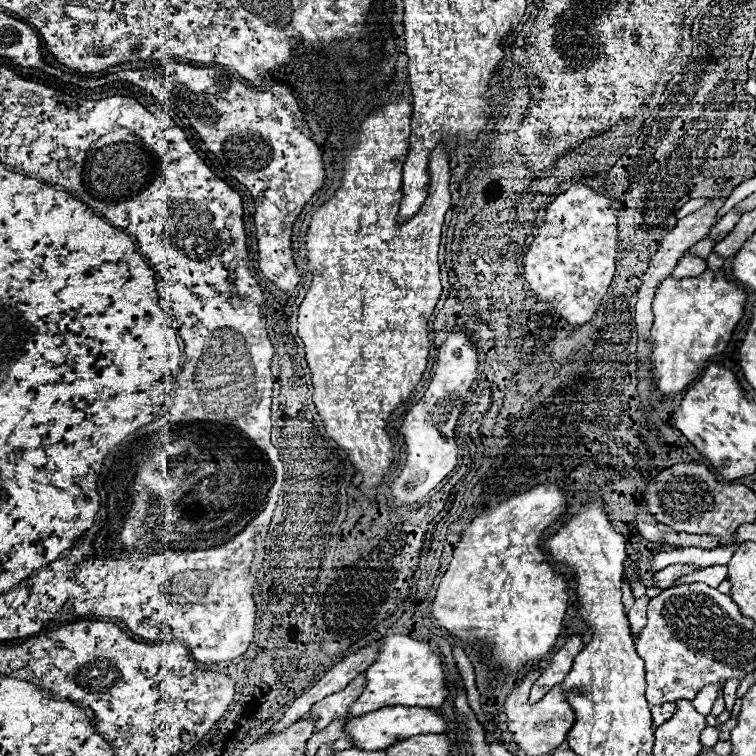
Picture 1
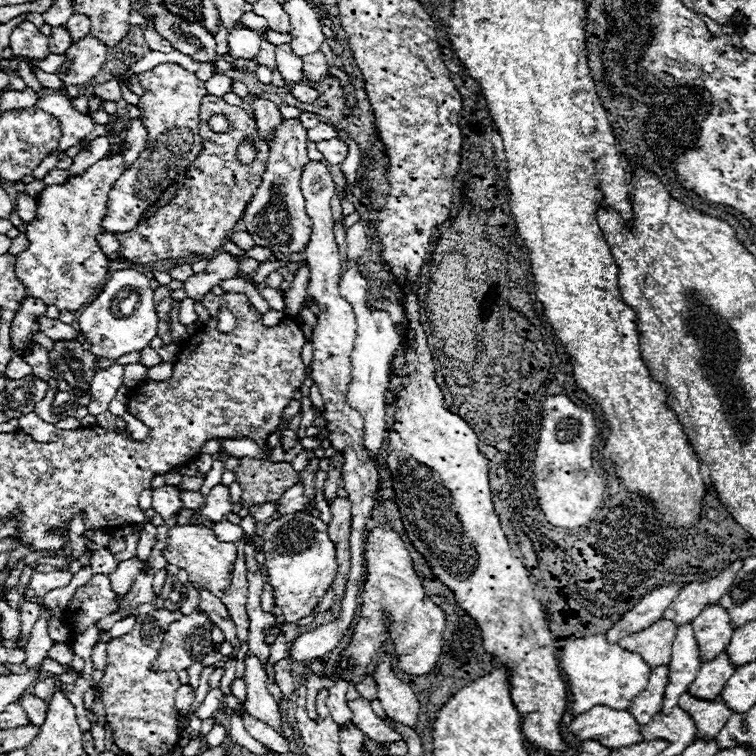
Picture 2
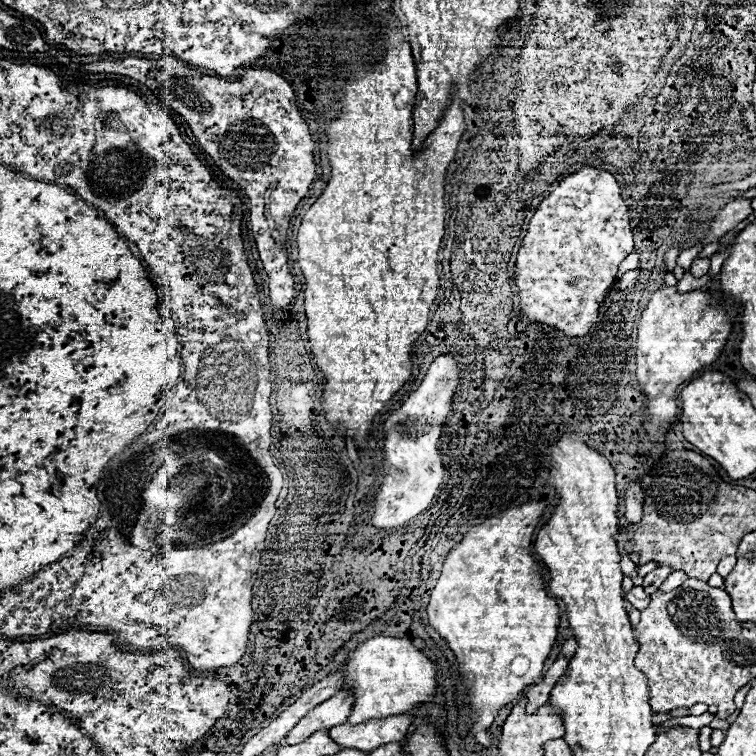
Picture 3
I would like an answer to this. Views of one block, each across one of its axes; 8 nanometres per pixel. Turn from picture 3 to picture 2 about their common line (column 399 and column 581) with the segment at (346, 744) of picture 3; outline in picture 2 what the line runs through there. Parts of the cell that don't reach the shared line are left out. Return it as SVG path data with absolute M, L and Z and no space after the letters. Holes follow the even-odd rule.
M594 706L586 714L576 716L568 732L578 740L596 740L610 750L642 742L640 726L626 710L612 710L606 706Z

